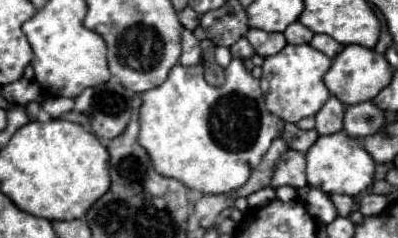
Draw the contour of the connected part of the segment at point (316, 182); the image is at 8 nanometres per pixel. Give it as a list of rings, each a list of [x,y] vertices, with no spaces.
[[[334,133],[326,137],[318,137],[318,141],[306,153],[306,175],[308,183],[322,189],[324,193],[344,193],[344,195],[358,195],[372,185],[374,177],[374,159],[364,151],[358,139],[348,137],[346,133]]]

